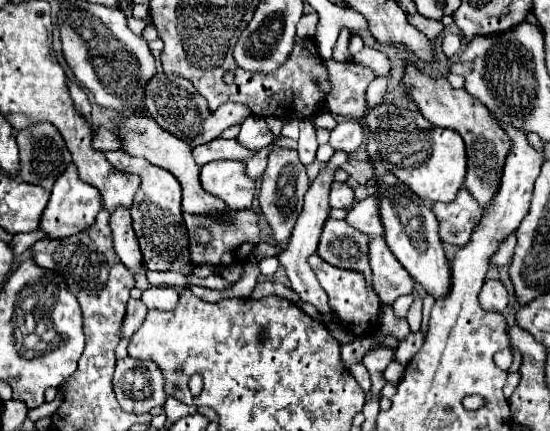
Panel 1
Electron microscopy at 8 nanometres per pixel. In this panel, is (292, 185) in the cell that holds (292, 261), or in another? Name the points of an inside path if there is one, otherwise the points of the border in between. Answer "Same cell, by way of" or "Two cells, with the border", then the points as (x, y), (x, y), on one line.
Two cells, with the border (281, 248), (286, 246), (291, 239), (294, 227), (303, 209), (304, 197), (310, 186), (310, 181)

